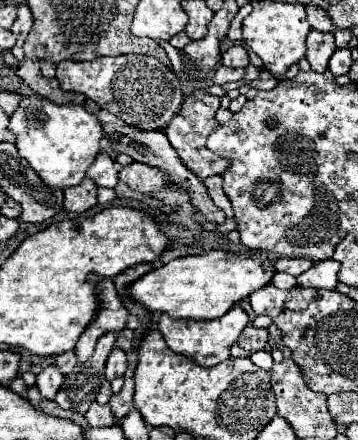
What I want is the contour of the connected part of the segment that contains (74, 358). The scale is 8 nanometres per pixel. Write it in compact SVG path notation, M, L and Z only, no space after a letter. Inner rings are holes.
M66 351L66 353L58 355L58 357L56 357L56 365L60 367L60 371L62 371L64 375L70 373L70 371L78 365L78 355L76 355L76 351Z

